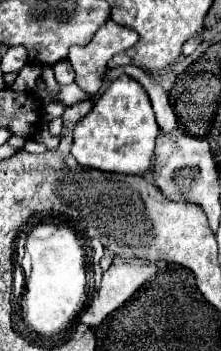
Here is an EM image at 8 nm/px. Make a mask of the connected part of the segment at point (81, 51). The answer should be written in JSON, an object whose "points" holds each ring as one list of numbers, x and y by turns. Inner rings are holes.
{"points":[[111,19,95,33,95,37,91,39,91,43,89,45,85,45,85,47,71,47,69,49,69,63,73,65,73,69,75,69,75,83,87,93,87,95,91,95,91,97,95,97,95,95,99,95,101,93,101,87,103,87,103,75,105,75,105,71,107,71,107,61,115,55,115,53,119,53,119,51,123,51,123,49,129,49,131,45,135,45,135,41,137,41,137,33,135,31,131,31,131,29,119,29,119,25,115,25]]}

